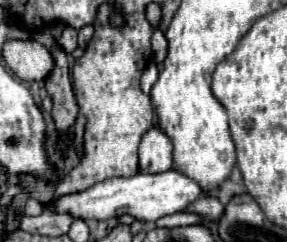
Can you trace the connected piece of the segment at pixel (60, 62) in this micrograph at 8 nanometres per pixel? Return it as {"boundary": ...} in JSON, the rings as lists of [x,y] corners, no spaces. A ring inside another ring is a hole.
{"boundary":[[[42,30],[36,34],[36,40],[44,44],[52,58],[54,58],[54,70],[46,78],[46,90],[52,96],[52,116],[56,122],[56,128],[62,132],[62,142],[60,146],[68,144],[68,128],[74,124],[78,116],[78,104],[72,92],[72,82],[70,82],[70,64],[66,58],[66,52],[56,48],[56,42],[50,34],[50,30]]]}

